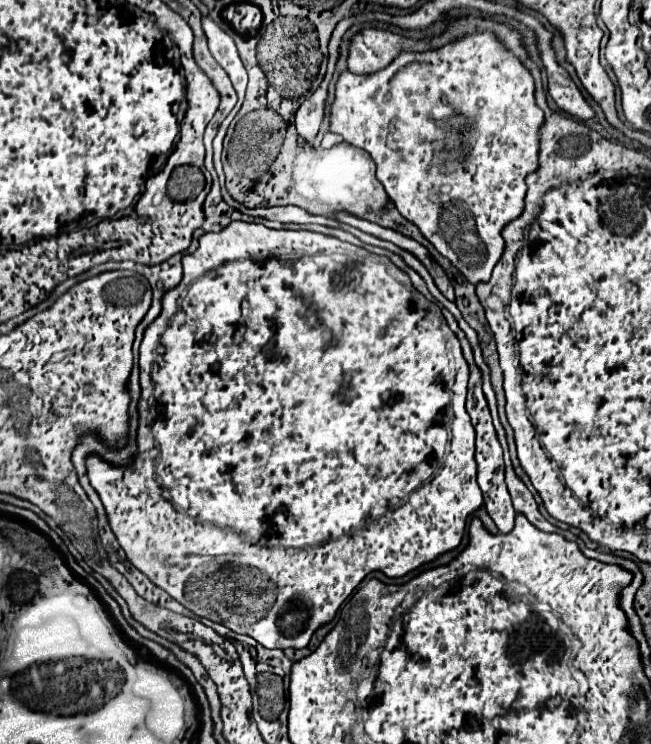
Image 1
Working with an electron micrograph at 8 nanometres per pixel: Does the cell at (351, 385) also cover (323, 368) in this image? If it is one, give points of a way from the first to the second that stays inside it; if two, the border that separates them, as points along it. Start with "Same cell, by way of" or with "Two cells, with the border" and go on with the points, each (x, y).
Same cell, by way of (337, 378)

